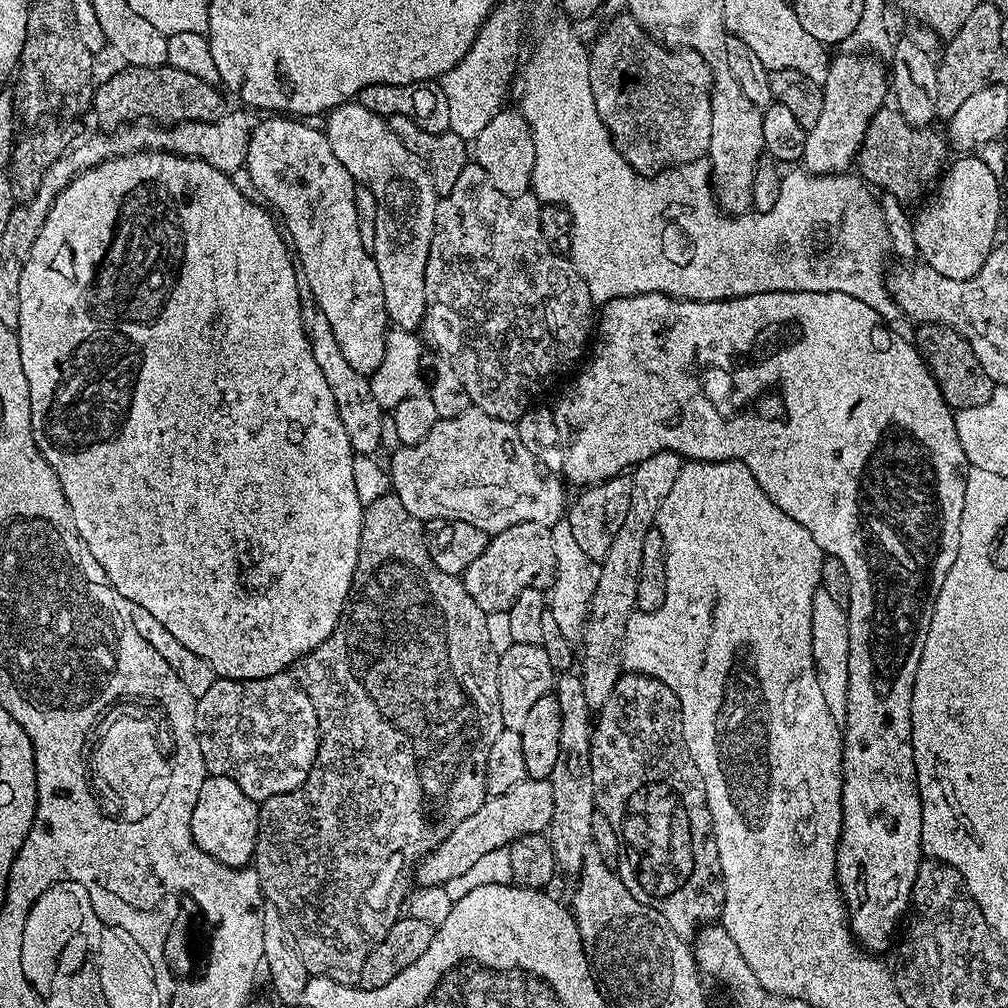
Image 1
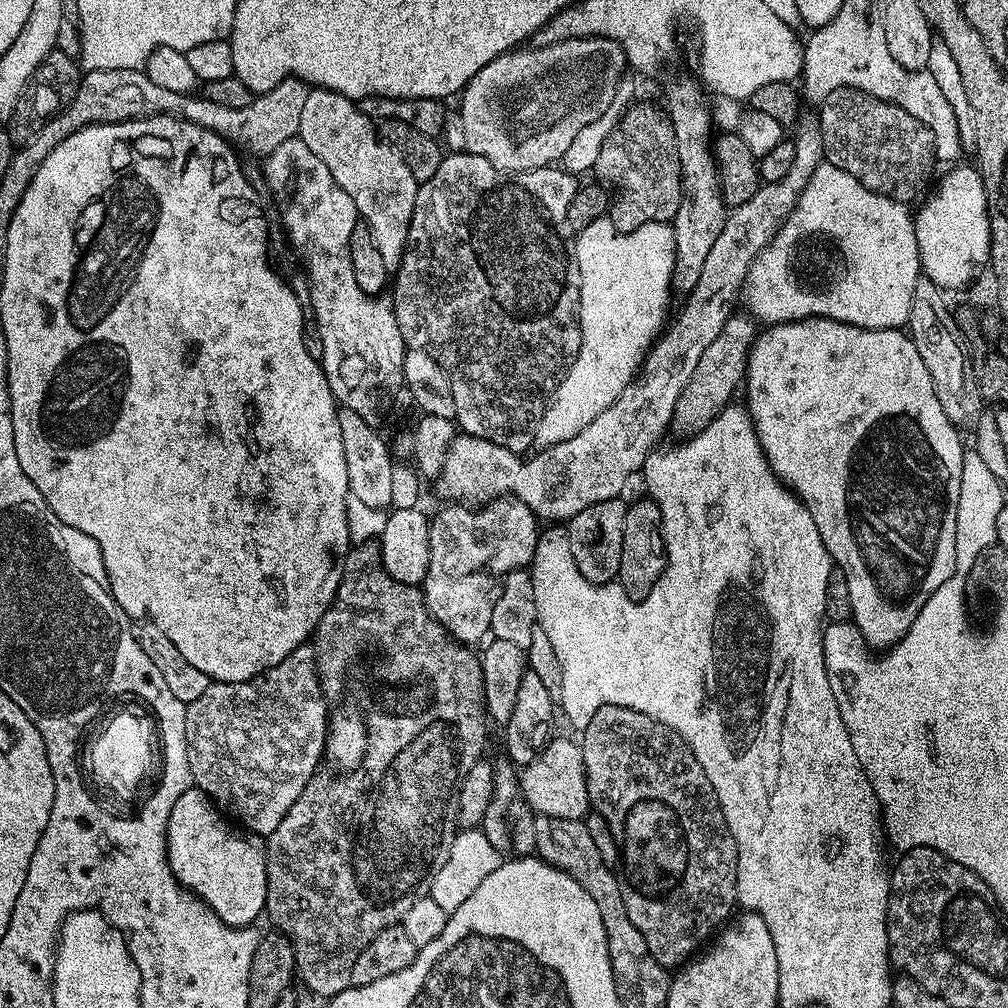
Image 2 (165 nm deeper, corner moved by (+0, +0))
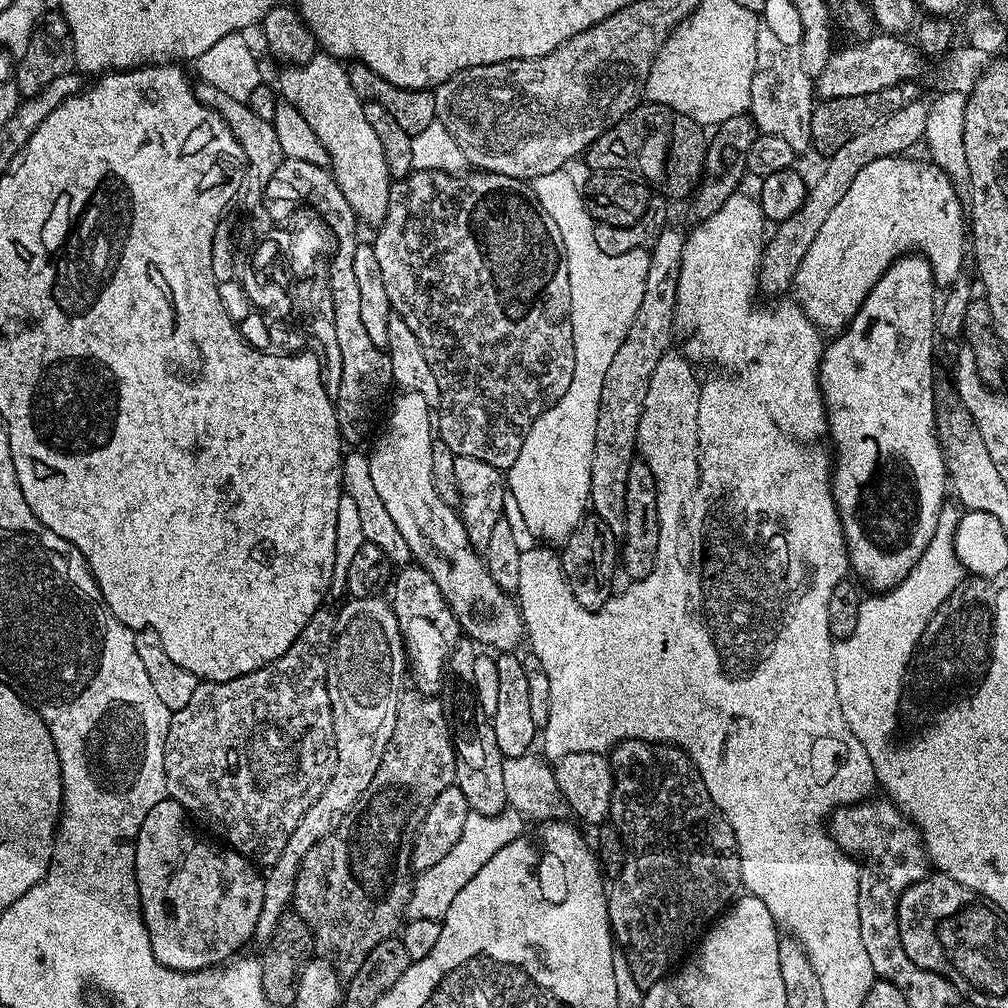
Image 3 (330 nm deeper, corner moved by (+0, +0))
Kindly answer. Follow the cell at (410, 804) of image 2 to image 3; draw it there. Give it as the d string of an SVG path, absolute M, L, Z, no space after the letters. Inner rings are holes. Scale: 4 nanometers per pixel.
M420 698L417 704L412 704L409 708L408 705L401 707L394 726L394 734L386 746L386 754L382 754L382 762L378 762L378 774L374 774L374 778L370 782L370 786L366 786L362 798L358 798L356 805L341 818L340 825L329 836L322 838L314 846L310 846L310 850L306 850L306 858L302 858L302 866L298 870L298 878L294 882L290 908L304 919L306 926L310 926L315 955L321 960L330 962L330 966L338 973L341 980L347 982L352 979L354 974L358 974L362 962L366 962L366 954L370 954L370 950L374 950L374 946L378 946L378 942L393 939L397 935L408 911L408 899L414 883L413 877L410 875L412 839L416 836L416 831L420 829L422 818L426 818L426 810L430 810L430 802L434 802L434 798L438 798L438 794L442 794L442 790L453 787L455 779L456 751L452 745L450 721L443 703L436 698Z

